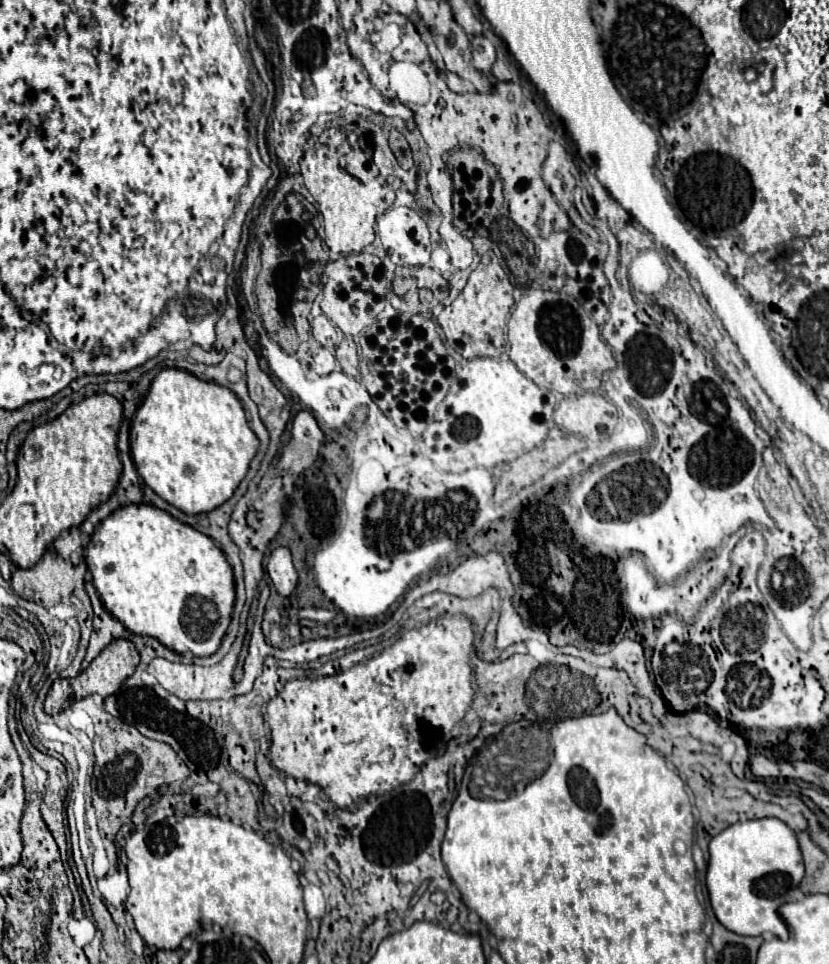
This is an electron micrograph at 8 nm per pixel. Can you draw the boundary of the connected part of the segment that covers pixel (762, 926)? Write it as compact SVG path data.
M777 818L731 824L709 842L709 854L707 890L717 920L741 936L771 932L787 940L789 930L779 916L779 906L793 898L793 890L799 886L805 870L797 838L789 826Z

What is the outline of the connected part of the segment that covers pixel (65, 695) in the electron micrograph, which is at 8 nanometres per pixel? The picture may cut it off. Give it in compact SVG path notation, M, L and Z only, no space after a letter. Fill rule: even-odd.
M57 678L44 701L44 711L49 715L54 715L70 706L74 701L73 693L70 686L69 679ZM63 702L63 703L62 703ZM61 706L61 707L60 707Z

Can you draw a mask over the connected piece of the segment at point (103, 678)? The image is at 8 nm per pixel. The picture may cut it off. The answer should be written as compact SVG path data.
M115 638L85 672L79 674L81 686L87 694L111 696L129 678L139 664L139 652L133 642L125 638Z

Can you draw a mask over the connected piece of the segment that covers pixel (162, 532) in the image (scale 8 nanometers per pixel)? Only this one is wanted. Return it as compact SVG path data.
M127 504L111 512L93 532L85 548L85 560L93 574L93 584L111 612L129 632L157 638L173 652L191 652L195 656L211 656L217 652L221 638L231 622L235 584L233 570L221 548L195 528L181 524L171 514L151 504Z

